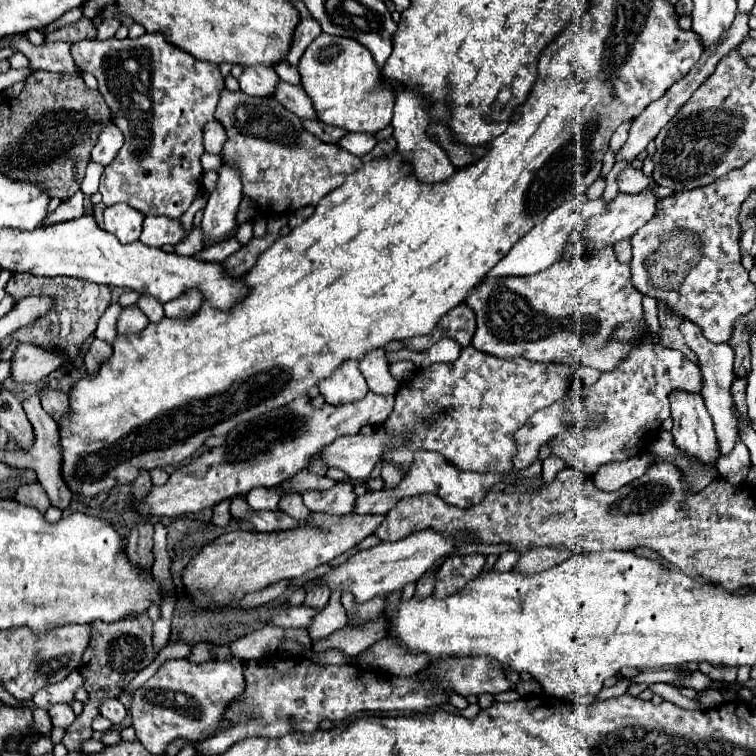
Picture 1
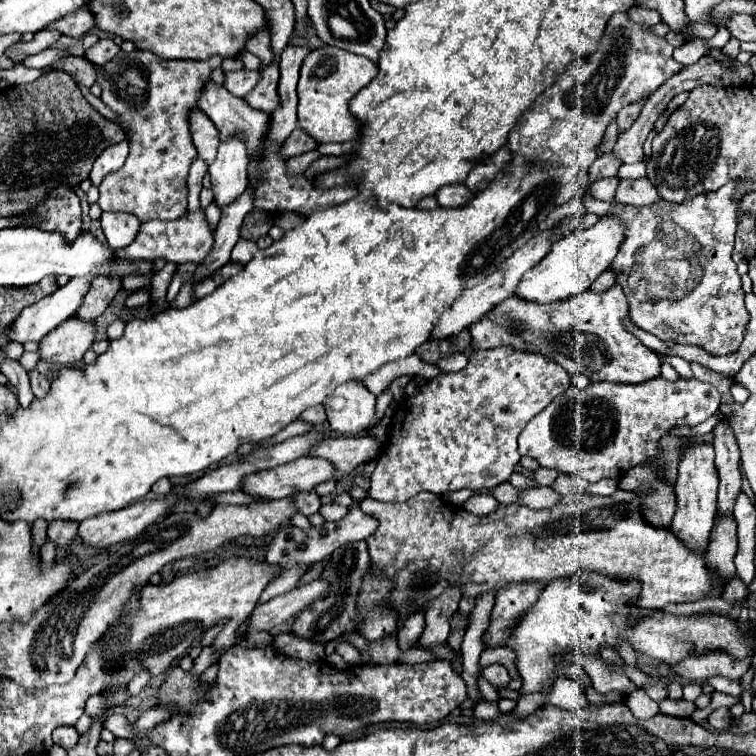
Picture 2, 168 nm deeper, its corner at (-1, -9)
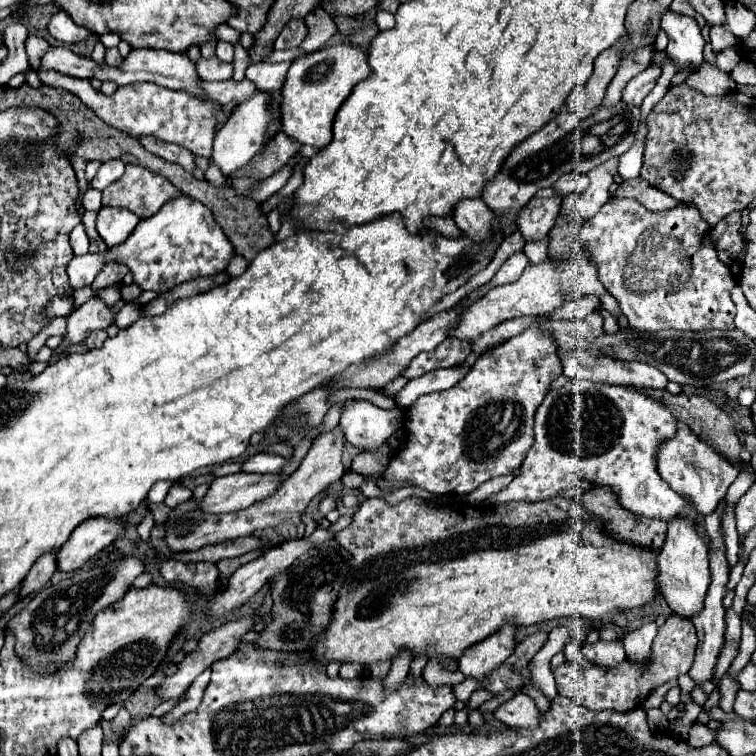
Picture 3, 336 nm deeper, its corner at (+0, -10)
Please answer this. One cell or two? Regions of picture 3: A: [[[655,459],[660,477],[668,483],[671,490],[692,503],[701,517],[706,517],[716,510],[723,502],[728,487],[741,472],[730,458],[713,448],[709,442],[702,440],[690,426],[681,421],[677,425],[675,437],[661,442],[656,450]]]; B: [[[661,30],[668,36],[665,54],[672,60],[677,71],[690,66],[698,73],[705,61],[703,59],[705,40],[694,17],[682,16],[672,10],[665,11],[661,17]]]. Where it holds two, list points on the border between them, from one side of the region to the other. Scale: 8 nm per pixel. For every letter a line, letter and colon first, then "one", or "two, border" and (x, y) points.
A: one
B: one

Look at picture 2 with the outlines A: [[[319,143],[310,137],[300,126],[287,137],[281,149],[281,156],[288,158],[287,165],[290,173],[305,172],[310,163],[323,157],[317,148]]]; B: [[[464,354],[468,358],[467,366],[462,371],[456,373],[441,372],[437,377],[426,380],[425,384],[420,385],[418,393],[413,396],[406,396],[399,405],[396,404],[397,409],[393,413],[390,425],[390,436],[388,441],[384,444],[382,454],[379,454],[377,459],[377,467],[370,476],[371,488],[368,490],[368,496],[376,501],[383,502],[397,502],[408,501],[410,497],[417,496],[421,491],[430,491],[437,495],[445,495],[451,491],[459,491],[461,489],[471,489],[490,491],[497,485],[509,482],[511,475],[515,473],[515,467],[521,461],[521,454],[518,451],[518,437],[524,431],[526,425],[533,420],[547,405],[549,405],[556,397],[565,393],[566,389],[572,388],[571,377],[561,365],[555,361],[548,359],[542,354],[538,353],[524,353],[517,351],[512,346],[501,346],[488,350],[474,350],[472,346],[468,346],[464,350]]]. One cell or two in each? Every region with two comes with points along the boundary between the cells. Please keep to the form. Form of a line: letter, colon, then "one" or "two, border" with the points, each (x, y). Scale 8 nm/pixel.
A: two, border (315, 151), (308, 150), (288, 158)
B: one

